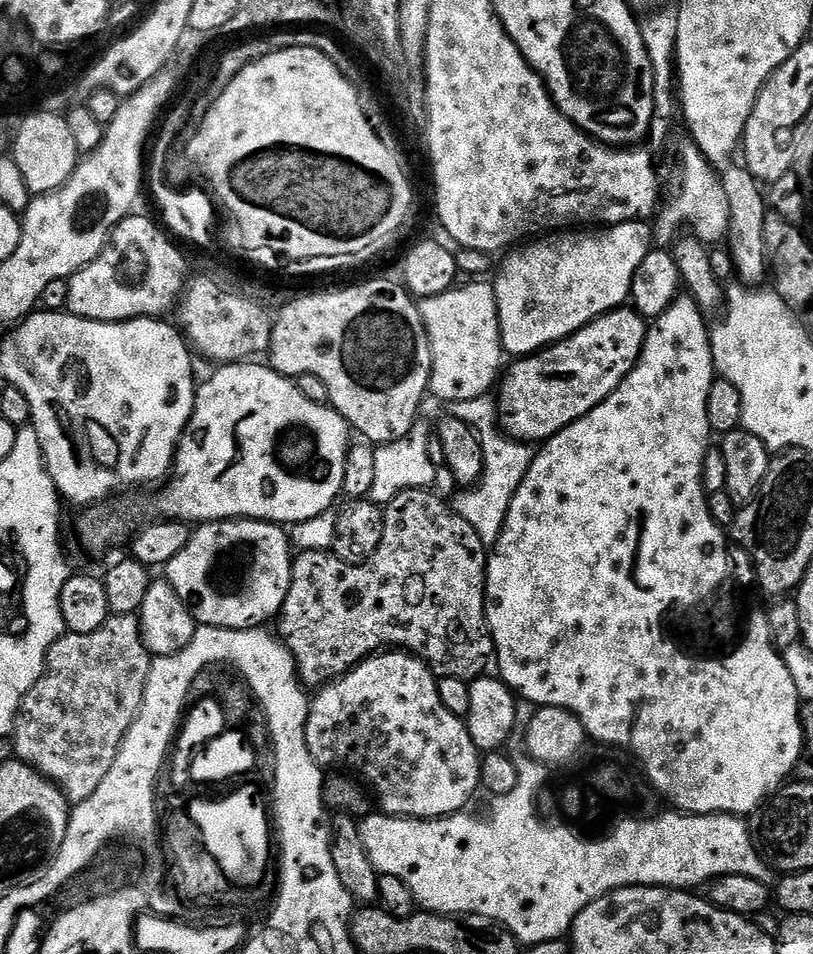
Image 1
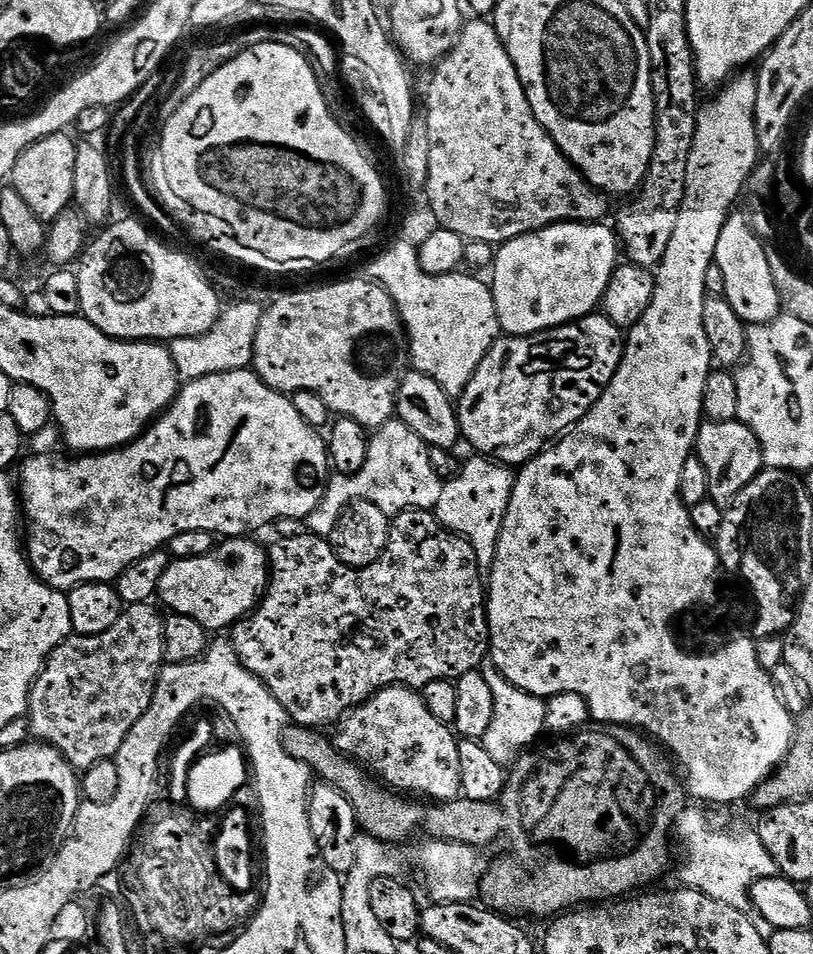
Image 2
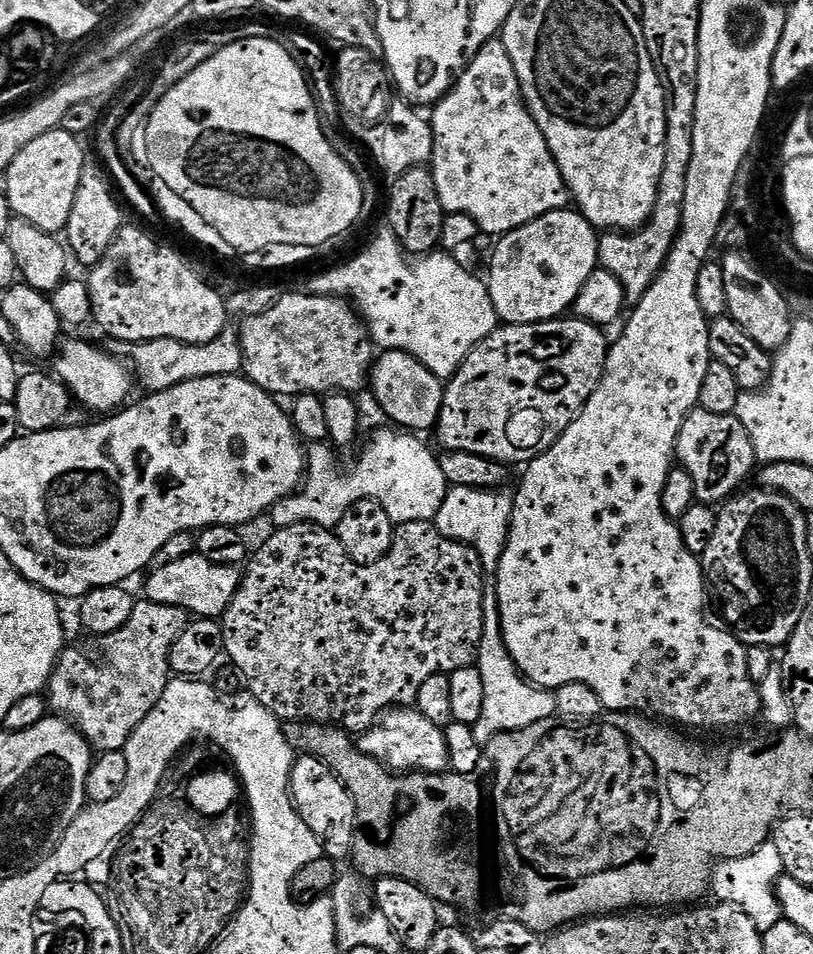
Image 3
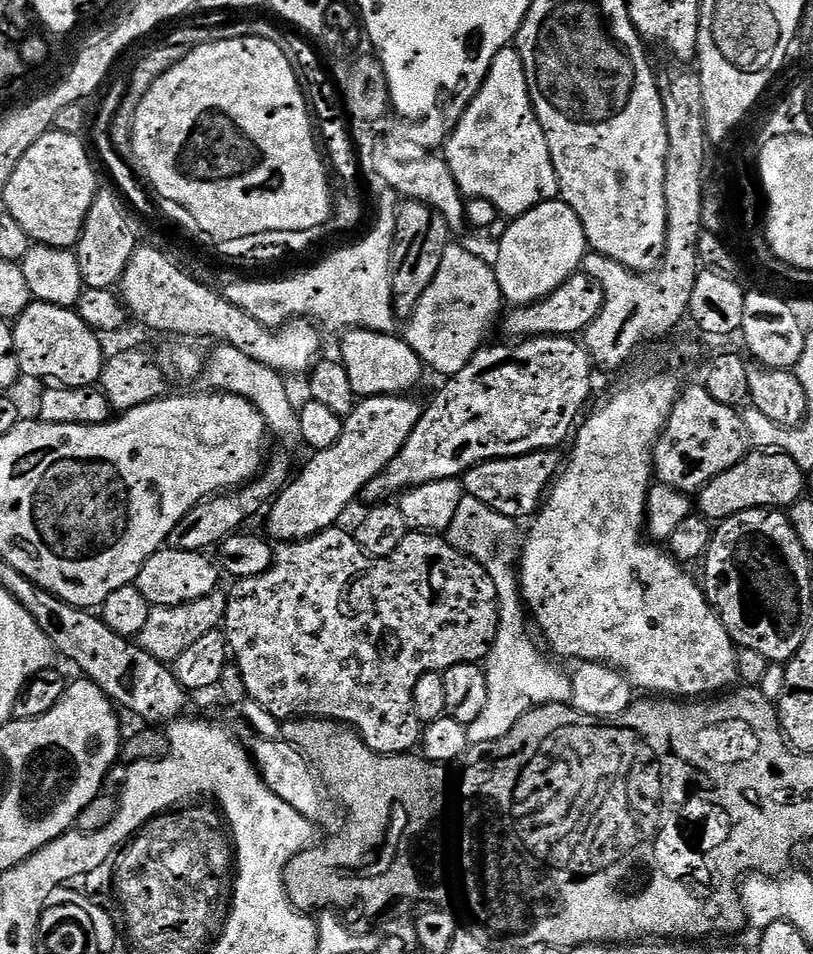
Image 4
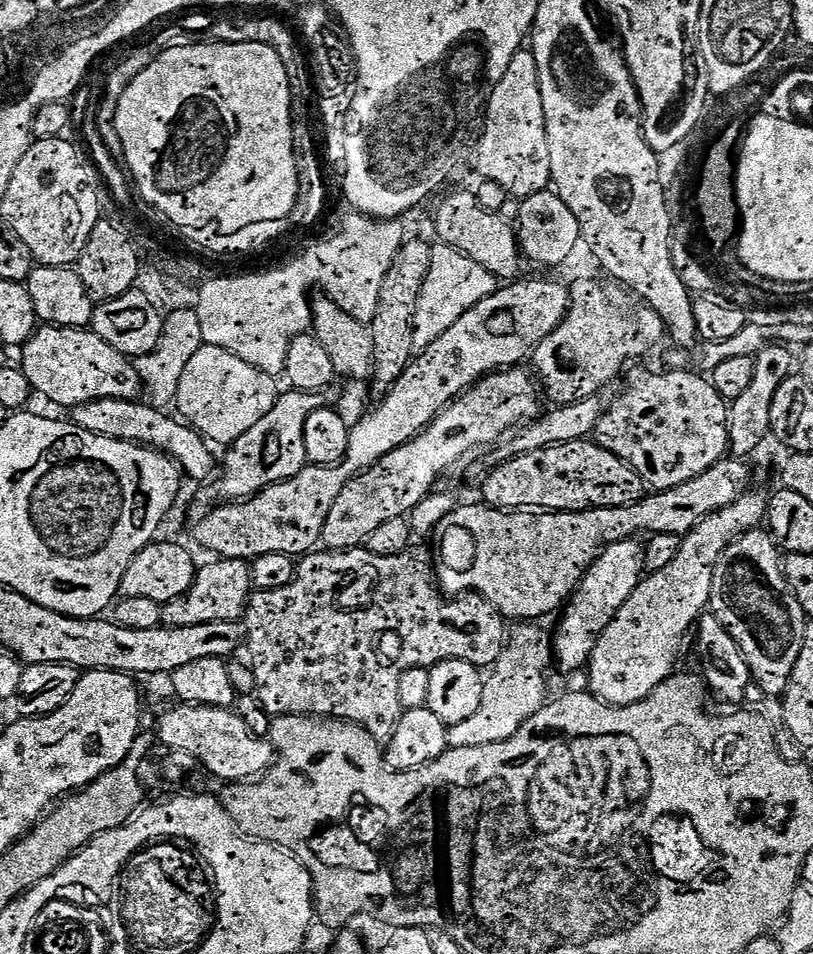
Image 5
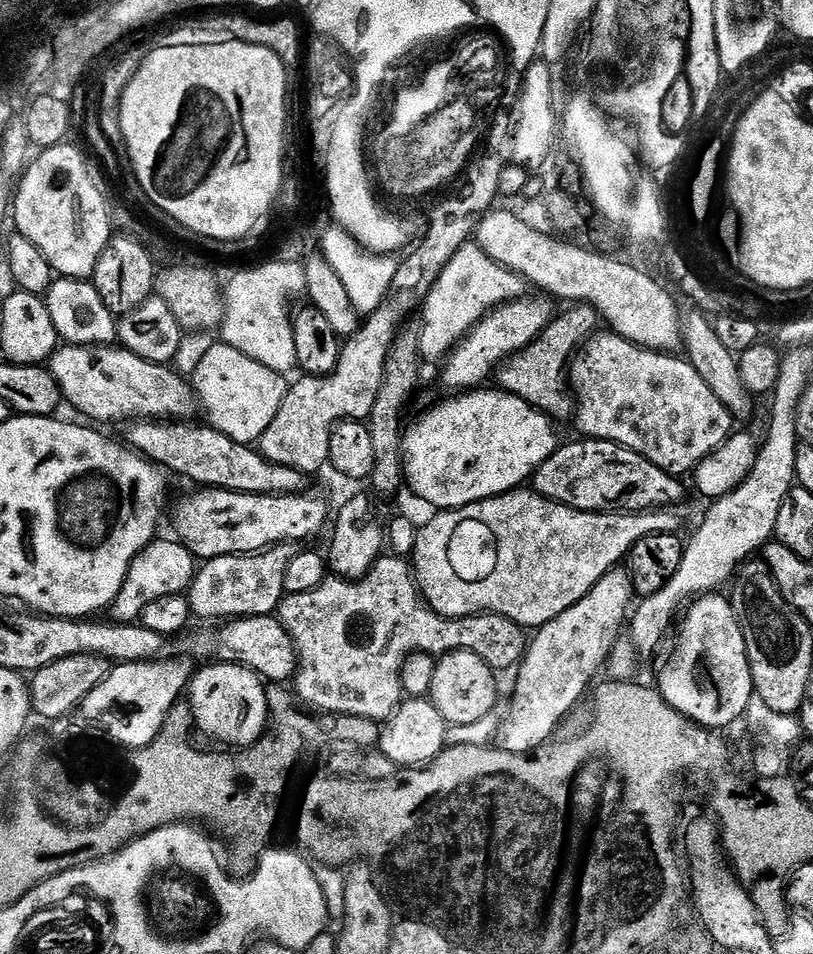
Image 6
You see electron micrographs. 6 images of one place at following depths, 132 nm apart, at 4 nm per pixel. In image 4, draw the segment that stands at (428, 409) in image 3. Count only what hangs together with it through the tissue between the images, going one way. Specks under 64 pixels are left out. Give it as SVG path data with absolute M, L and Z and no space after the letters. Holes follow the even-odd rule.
M352 328L345 331L342 338L344 341L340 344L338 359L346 374L350 374L350 386L356 391L357 397L403 396L413 391L411 388L419 382L420 375L426 372L418 354L414 354L407 340L399 335Z

